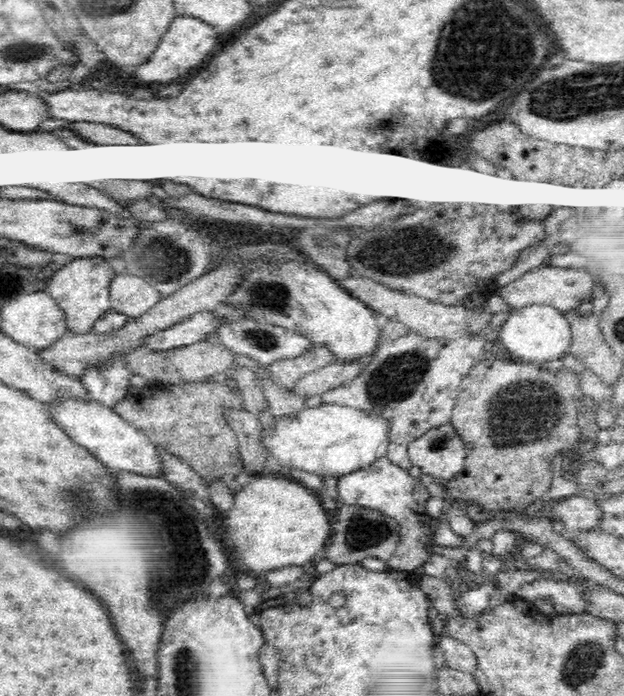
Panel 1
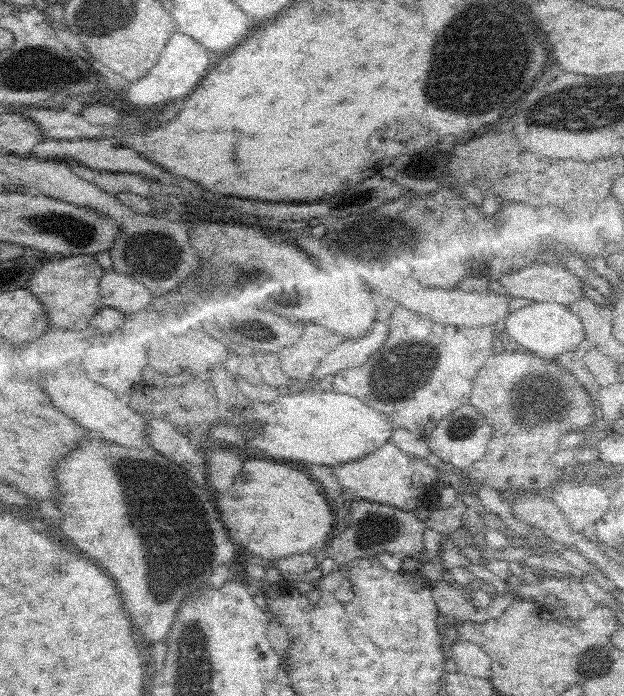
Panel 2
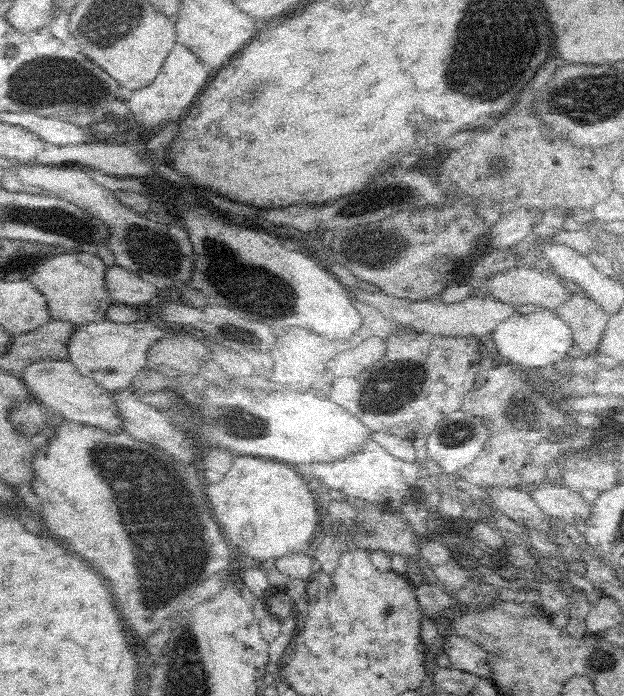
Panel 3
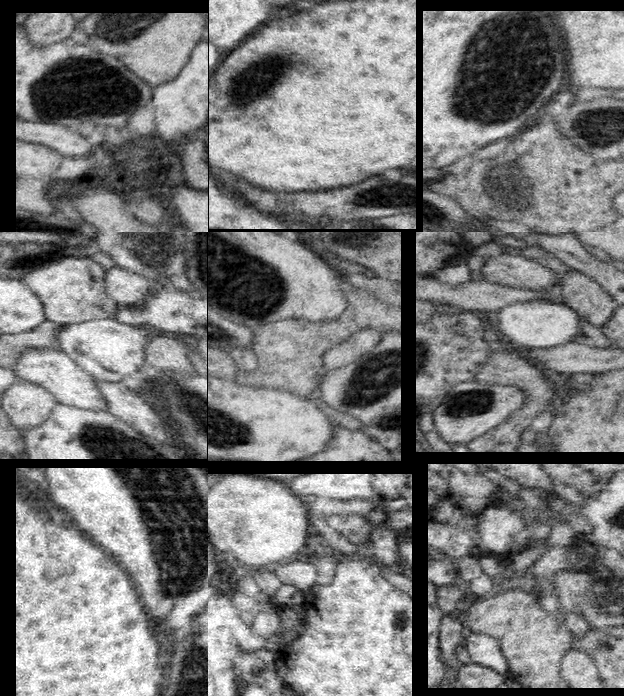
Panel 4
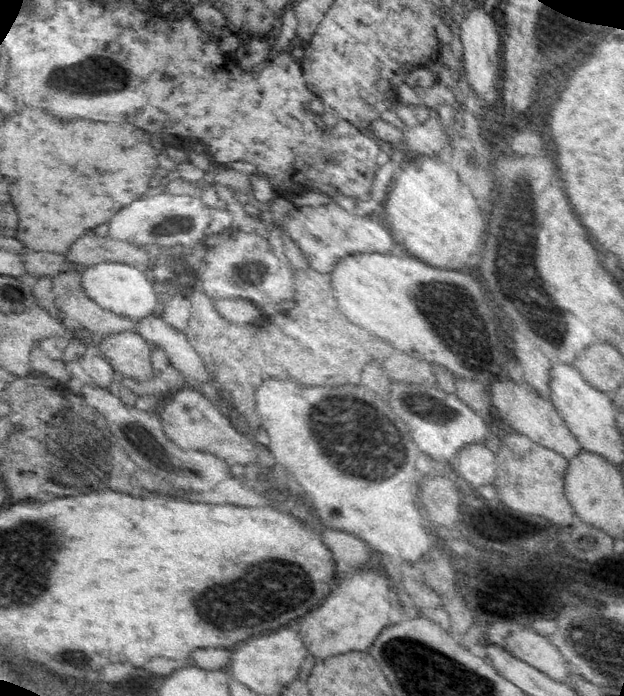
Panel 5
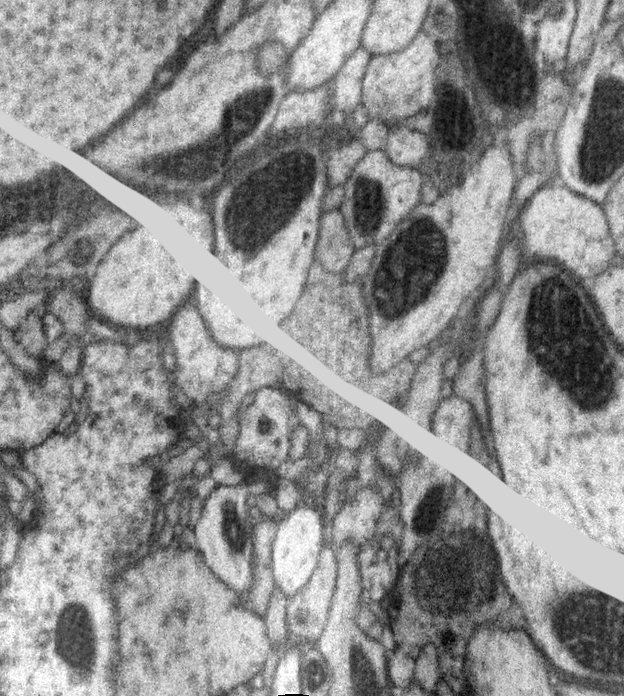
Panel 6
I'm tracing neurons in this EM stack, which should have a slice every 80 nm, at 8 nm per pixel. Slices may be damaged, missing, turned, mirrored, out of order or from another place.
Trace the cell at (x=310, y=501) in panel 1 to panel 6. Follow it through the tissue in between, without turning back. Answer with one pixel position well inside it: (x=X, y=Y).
(x=149, y=272)

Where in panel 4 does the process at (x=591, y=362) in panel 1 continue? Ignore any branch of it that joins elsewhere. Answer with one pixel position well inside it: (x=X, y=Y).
(x=581, y=293)

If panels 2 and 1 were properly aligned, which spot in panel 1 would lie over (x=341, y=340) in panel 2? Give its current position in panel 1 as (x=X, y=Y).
(x=338, y=353)

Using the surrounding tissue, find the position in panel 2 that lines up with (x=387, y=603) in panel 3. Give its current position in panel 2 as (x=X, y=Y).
(x=405, y=610)

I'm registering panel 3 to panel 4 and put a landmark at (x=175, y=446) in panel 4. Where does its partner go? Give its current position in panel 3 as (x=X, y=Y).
(x=177, y=447)

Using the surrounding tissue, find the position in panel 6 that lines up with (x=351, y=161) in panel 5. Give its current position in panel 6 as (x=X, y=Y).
(x=116, y=375)

